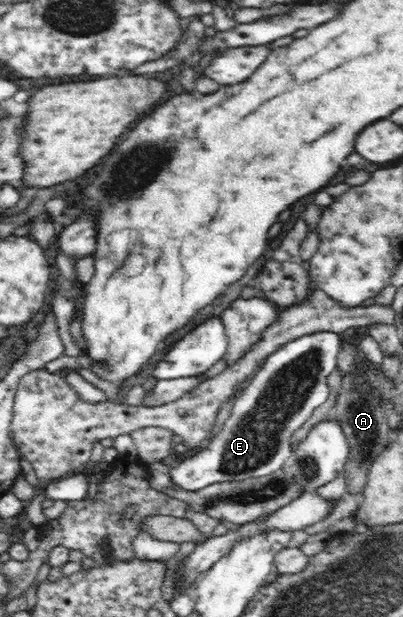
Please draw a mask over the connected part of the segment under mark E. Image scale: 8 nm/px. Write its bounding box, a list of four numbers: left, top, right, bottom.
[169,332,342,492]

